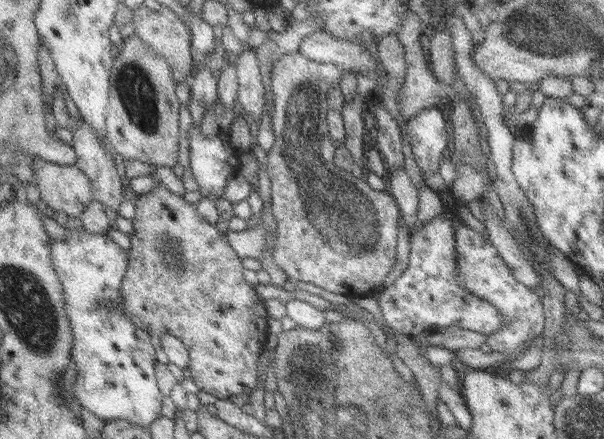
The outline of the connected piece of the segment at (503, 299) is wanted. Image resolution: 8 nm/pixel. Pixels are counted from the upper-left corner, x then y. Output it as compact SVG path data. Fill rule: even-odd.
M460 218L457 219L461 221L461 225L454 228L458 283L469 294L494 306L502 318L502 326L493 334L485 337L484 342L489 346L490 352L502 352L509 361L517 359L524 353L522 344L526 344L528 340L533 340L542 332L544 314L541 298L535 295L530 288L523 286L513 278L507 265L498 256L488 238L473 231Z

